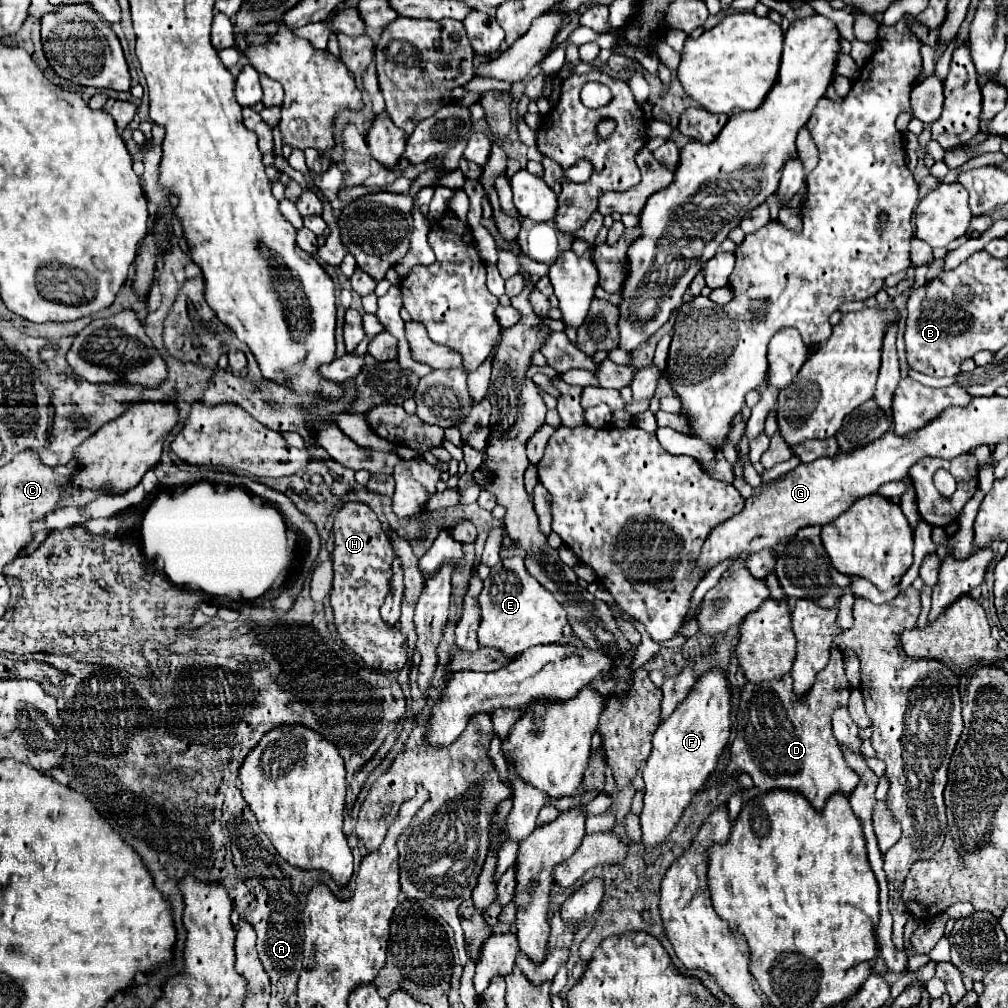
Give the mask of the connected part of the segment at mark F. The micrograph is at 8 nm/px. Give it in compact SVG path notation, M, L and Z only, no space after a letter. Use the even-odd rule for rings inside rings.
M710 669L700 675L690 695L678 705L678 709L664 719L654 737L652 753L646 761L644 777L644 809L640 813L642 841L646 849L656 847L672 833L680 821L682 811L690 805L692 797L700 791L708 775L714 771L724 747L730 739L730 713L732 713L732 689L724 671Z

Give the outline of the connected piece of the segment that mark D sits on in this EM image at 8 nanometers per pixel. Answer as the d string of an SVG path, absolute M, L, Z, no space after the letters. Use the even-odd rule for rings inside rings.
M838 647L832 649L830 663L808 695L796 697L792 691L792 677L782 681L764 681L760 685L748 683L740 695L738 731L732 743L730 771L744 771L752 777L758 793L772 789L788 789L804 795L816 811L822 811L834 793L852 795L860 777L846 767L840 743L832 733L832 711L848 703L851 687L845 674L845 661ZM796 709L800 713L796 713Z

